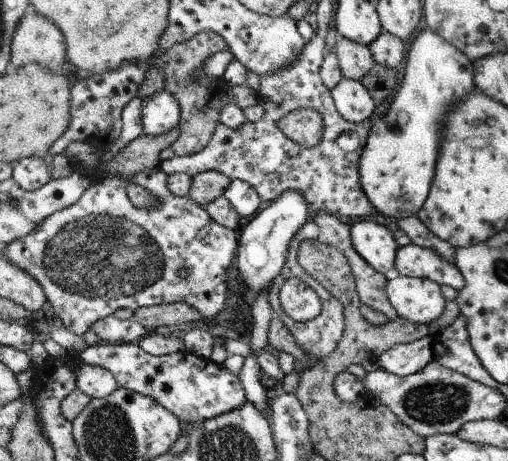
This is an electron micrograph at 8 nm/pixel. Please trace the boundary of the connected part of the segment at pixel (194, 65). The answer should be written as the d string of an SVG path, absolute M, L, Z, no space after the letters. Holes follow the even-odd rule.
M209 30L199 32L197 36L192 37L189 41L178 43L174 48L169 49L165 55L159 59L158 67L166 74L166 90L178 100L181 106L181 117L179 126L181 136L172 145L172 149L177 157L195 155L201 151L211 139L217 125L220 124L219 113L223 105L235 103L242 110L251 105L259 103L256 91L249 87L248 84L233 85L227 82L223 77L211 79L205 73L201 73L205 59L211 54L227 51L229 49L225 40L217 33ZM193 77L193 81L188 78Z

